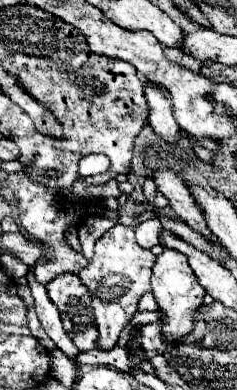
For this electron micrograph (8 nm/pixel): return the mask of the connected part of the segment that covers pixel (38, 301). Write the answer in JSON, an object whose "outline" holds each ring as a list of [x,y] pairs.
{"outline":[[[30,271],[28,275],[28,283],[30,283],[30,289],[32,289],[32,297],[34,297],[34,309],[36,309],[36,315],[46,331],[46,335],[54,341],[54,345],[68,357],[72,359],[74,363],[78,363],[78,353],[76,351],[76,345],[72,343],[72,339],[66,335],[64,327],[62,327],[62,321],[60,321],[60,315],[56,311],[56,305],[50,301],[48,293],[46,293],[46,287],[40,285],[36,279],[34,279],[34,273]]]}

